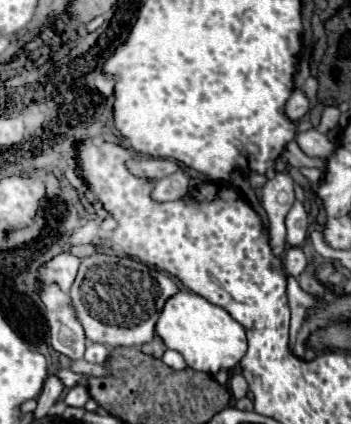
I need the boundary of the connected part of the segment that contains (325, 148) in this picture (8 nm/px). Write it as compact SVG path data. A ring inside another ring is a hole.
M309 129L309 131L297 133L295 141L297 141L297 145L301 147L301 151L303 151L305 155L327 159L327 157L333 153L335 143L327 141L327 137L323 137L325 141L321 141L321 137L323 137L323 135L321 135L317 129Z

